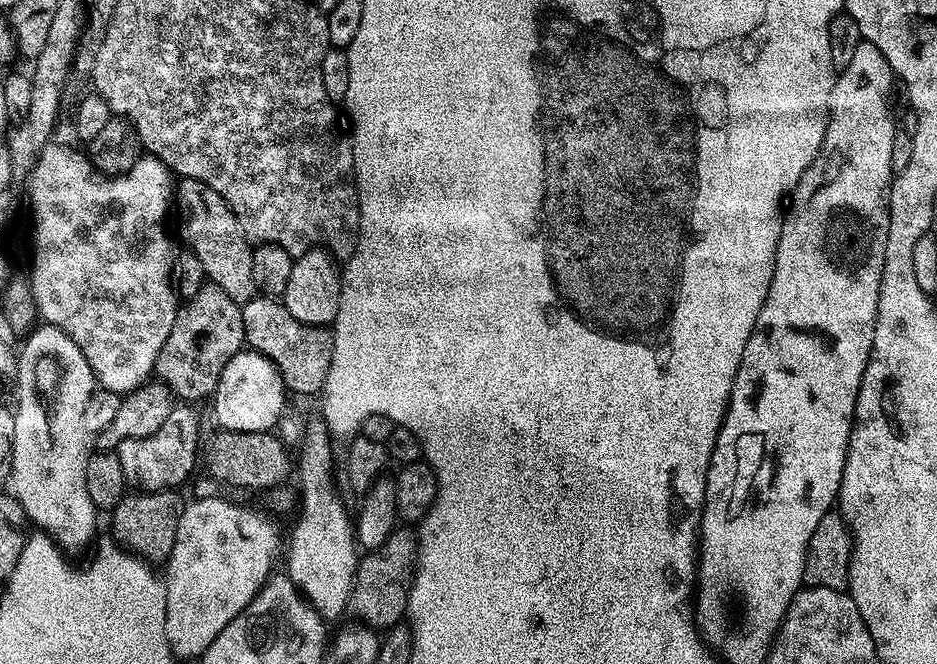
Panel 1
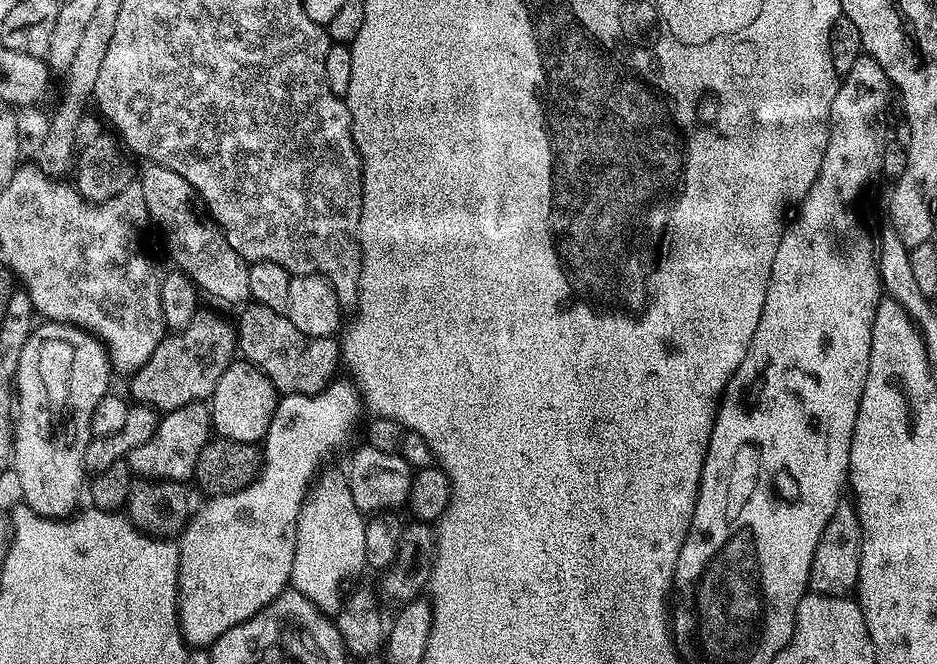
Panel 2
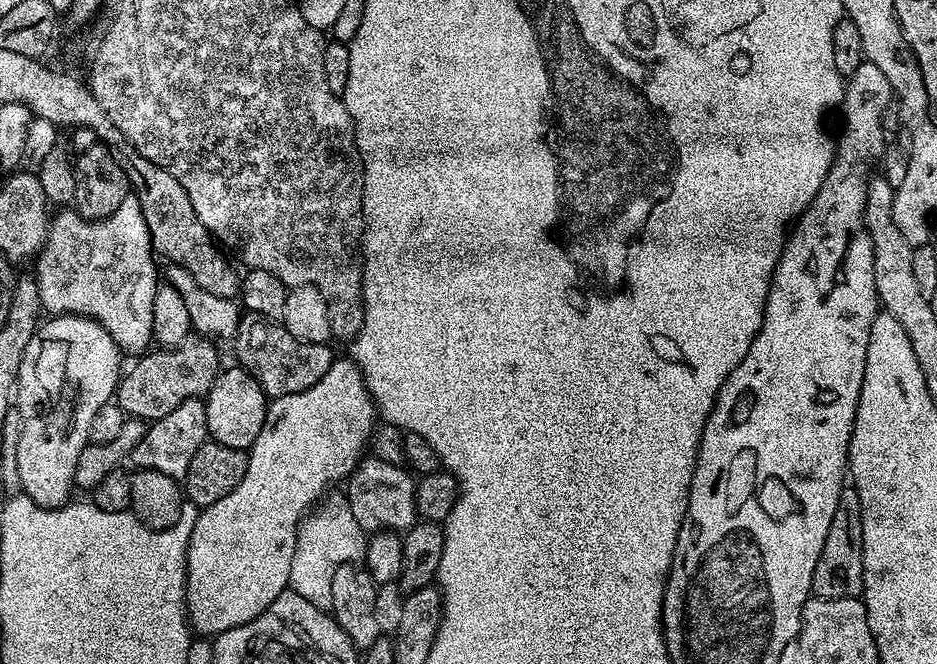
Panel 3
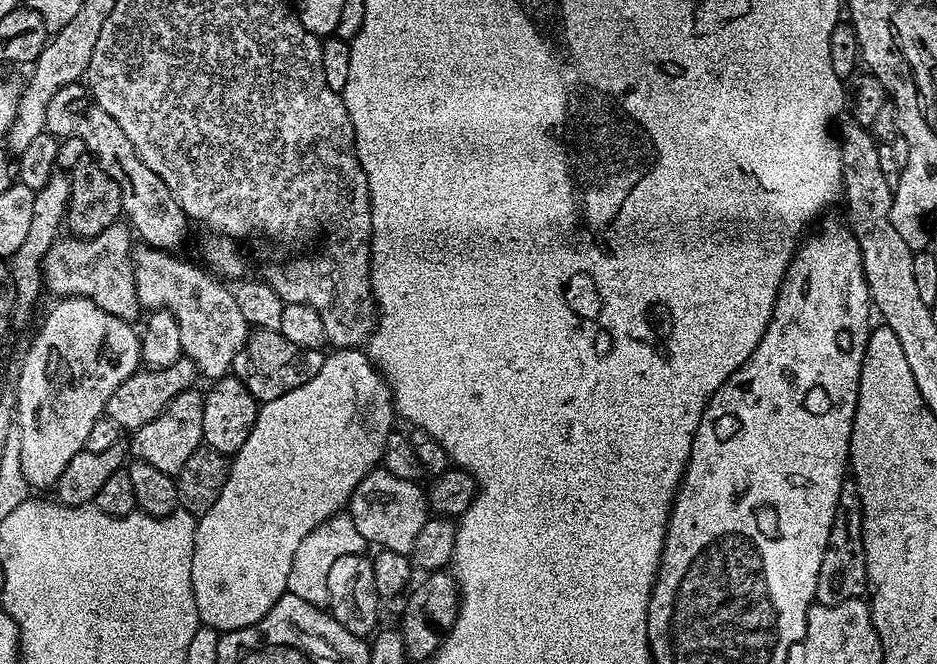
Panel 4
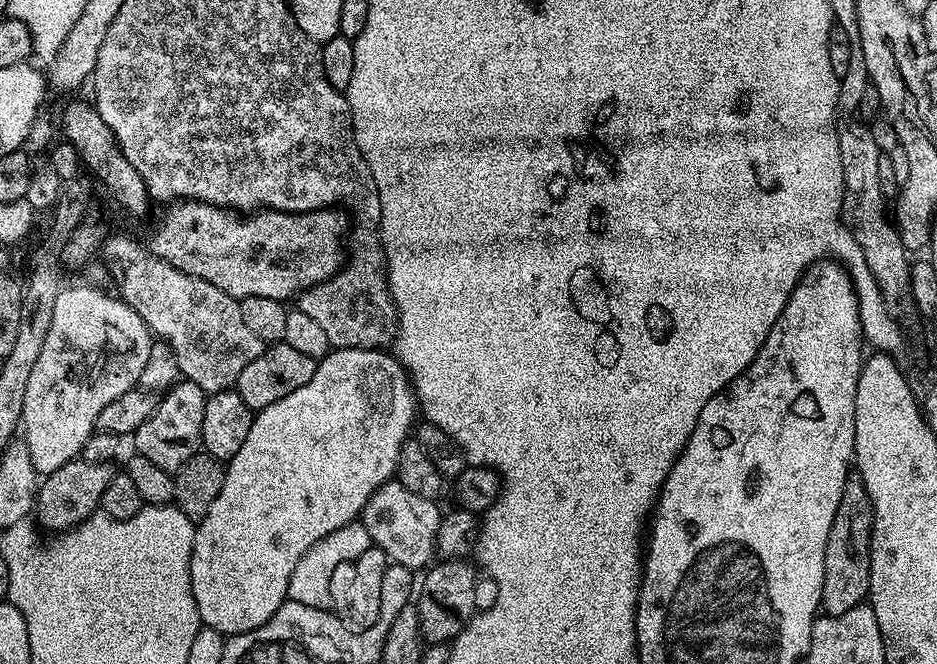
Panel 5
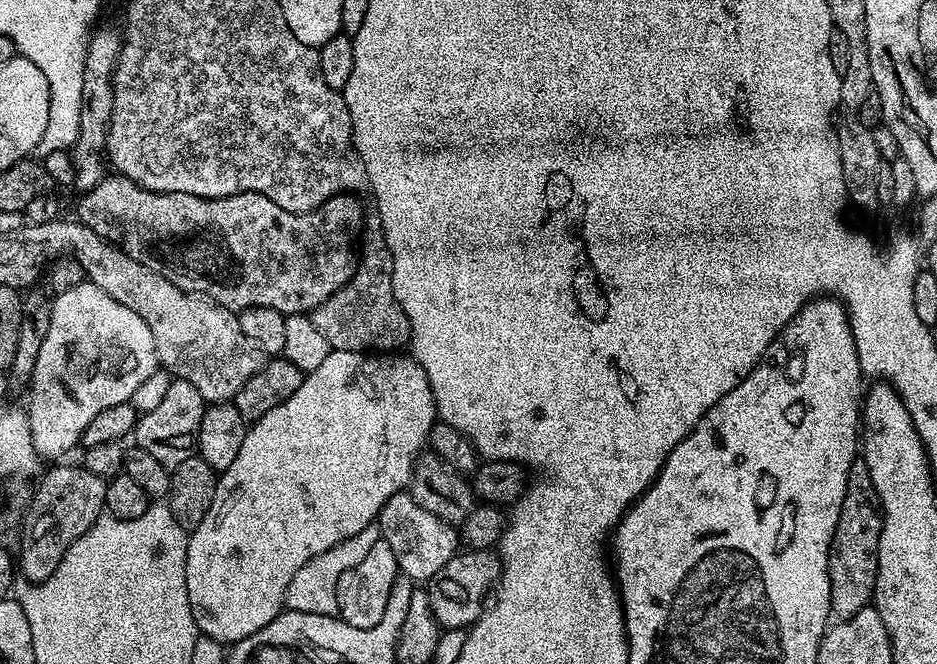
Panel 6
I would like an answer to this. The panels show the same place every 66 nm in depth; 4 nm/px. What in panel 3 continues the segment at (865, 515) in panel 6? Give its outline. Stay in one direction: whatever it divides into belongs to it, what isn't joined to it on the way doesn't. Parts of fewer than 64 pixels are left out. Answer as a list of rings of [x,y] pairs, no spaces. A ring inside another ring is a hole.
[[[845,486],[840,491],[838,510],[834,510],[834,519],[830,521],[830,530],[826,530],[826,542],[822,542],[822,554],[818,554],[818,566],[814,566],[812,596],[817,600],[859,597],[863,590],[860,499],[855,488]]]

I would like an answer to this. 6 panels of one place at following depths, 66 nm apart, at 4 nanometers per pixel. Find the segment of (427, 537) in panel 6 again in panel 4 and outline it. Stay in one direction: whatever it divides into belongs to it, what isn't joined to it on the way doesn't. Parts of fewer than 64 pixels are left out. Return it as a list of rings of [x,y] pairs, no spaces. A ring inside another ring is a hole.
[[[383,466],[373,468],[362,478],[346,505],[347,515],[352,517],[355,535],[388,552],[397,552],[407,557],[418,534],[422,534],[424,523],[430,519],[428,497],[425,489],[420,486],[417,481],[390,474]]]

